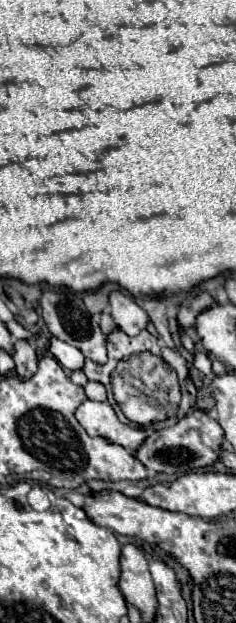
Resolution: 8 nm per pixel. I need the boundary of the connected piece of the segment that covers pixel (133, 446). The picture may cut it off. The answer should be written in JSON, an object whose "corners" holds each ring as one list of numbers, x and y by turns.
{"corners":[[85,400,77,412,75,418,79,424,87,430,89,436,101,436,111,444,119,444,129,452,137,452,143,440,147,438,147,432,137,426,129,426,119,422,109,402,91,402]]}

